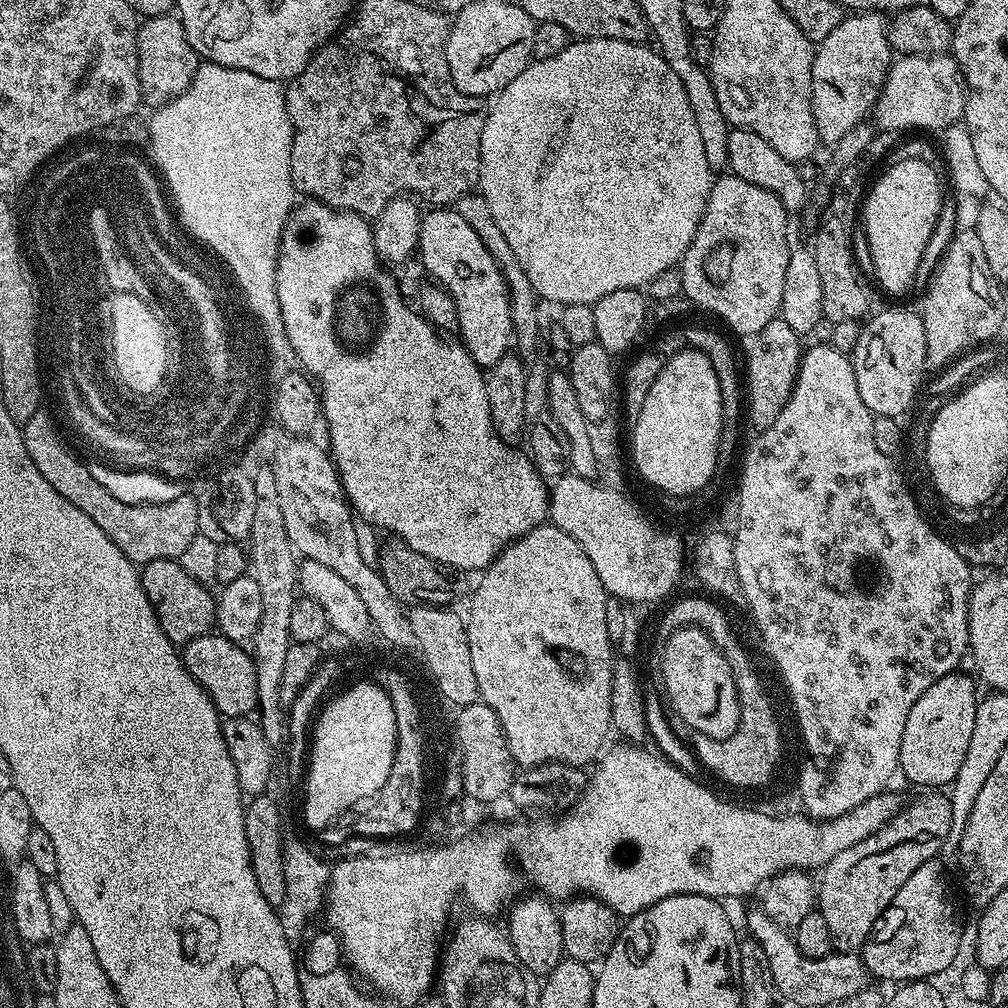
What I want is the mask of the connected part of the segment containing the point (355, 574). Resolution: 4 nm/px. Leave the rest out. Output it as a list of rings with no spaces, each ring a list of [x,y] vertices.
[[[283,437],[284,440],[273,449],[270,461],[275,478],[276,491],[280,508],[284,517],[284,528],[294,550],[307,560],[318,562],[338,572],[343,580],[356,590],[362,599],[368,614],[372,620],[373,627],[378,636],[382,636],[390,645],[400,650],[419,651],[420,643],[418,636],[414,633],[409,622],[408,612],[400,600],[394,598],[390,588],[380,576],[379,571],[371,564],[368,564],[359,553],[358,538],[355,537],[354,526],[356,518],[347,501],[344,487],[341,486],[340,476],[337,474],[336,466],[332,461],[327,449],[319,448],[311,437]]]

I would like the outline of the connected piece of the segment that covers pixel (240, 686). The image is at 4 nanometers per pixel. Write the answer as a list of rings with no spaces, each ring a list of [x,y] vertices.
[[[209,634],[183,645],[182,659],[188,673],[199,682],[202,690],[206,690],[221,717],[247,717],[257,707],[259,696],[255,662],[247,647],[221,634]]]

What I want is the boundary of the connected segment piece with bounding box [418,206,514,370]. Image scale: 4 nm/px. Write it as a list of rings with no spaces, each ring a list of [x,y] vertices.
[[[436,206],[428,211],[420,217],[418,260],[432,275],[429,277],[452,296],[460,323],[458,336],[464,349],[472,355],[478,367],[493,368],[498,358],[509,355],[514,344],[510,298],[502,270],[490,256],[490,250],[482,246],[482,238],[478,238],[462,219],[459,210]]]

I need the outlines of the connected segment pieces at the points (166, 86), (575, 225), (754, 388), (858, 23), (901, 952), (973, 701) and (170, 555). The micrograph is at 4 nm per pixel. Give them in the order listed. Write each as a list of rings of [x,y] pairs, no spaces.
[[[175,15],[150,16],[141,23],[136,36],[138,46],[138,78],[140,79],[140,99],[145,105],[169,104],[190,86],[194,74],[200,69],[202,58],[190,46],[186,30]]]
[[[580,38],[568,43],[566,50],[562,50],[562,54],[554,54],[554,58],[533,59],[526,70],[514,78],[514,82],[496,93],[482,126],[479,195],[484,197],[486,206],[490,206],[490,214],[498,221],[502,235],[510,241],[518,262],[522,262],[522,270],[526,270],[526,278],[530,278],[530,286],[534,286],[537,297],[544,302],[553,300],[556,306],[594,305],[614,290],[643,289],[651,280],[658,278],[662,270],[677,267],[698,230],[713,179],[714,170],[706,162],[702,138],[694,122],[694,109],[690,106],[690,98],[686,98],[686,86],[682,86],[682,78],[670,70],[659,51],[647,43],[631,44],[614,38]]]
[[[782,319],[771,320],[758,330],[755,336],[751,337],[748,348],[748,372],[746,368],[746,416],[752,419],[752,424],[756,430],[763,430],[778,418],[782,406],[790,398],[790,394],[796,385],[796,379],[800,374],[800,357],[802,355],[802,337],[793,330],[792,327]]]
[[[860,10],[845,15],[844,20],[834,26],[832,33],[826,34],[826,38],[815,45],[812,57],[812,113],[821,145],[835,146],[842,138],[846,138],[847,132],[854,130],[854,126],[865,123],[866,117],[873,111],[873,105],[894,61],[894,51],[888,41],[889,25],[881,13]]]
[[[939,859],[922,862],[910,878],[906,878],[906,886],[898,890],[894,902],[878,918],[878,922],[870,930],[866,938],[862,955],[868,967],[869,977],[880,980],[896,980],[895,982],[911,982],[936,978],[956,960],[960,952],[960,916],[956,913],[956,904],[947,896],[948,880],[944,877],[945,865]]]
[[[957,670],[938,678],[938,682],[934,682],[934,686],[930,686],[930,690],[926,690],[918,702],[914,702],[914,710],[910,710],[910,718],[906,718],[906,730],[902,730],[899,771],[902,776],[904,772],[910,783],[921,784],[921,789],[940,790],[951,785],[966,758],[974,729],[978,695],[977,681],[962,673]]]
[[[34,416],[27,420],[22,426],[22,431],[26,454],[30,454],[34,466],[38,466],[38,474],[42,474],[42,478],[46,478],[46,482],[50,482],[50,486],[54,486],[54,490],[58,490],[58,494],[66,498],[66,502],[74,502],[74,506],[82,510],[82,514],[86,514],[86,518],[90,518],[94,526],[98,526],[98,530],[102,530],[102,534],[106,534],[106,538],[110,538],[110,542],[114,542],[118,550],[122,550],[122,554],[133,564],[143,566],[155,560],[175,560],[193,541],[194,536],[200,534],[198,526],[200,505],[195,495],[192,497],[192,494],[185,494],[173,501],[161,504],[131,504],[119,501],[113,494],[110,494],[109,490],[104,490],[91,477],[89,465],[85,462],[83,464],[83,459],[79,455],[68,456],[68,452],[60,448],[60,440],[56,440],[56,432],[52,432],[52,424],[48,424],[44,416]]]

